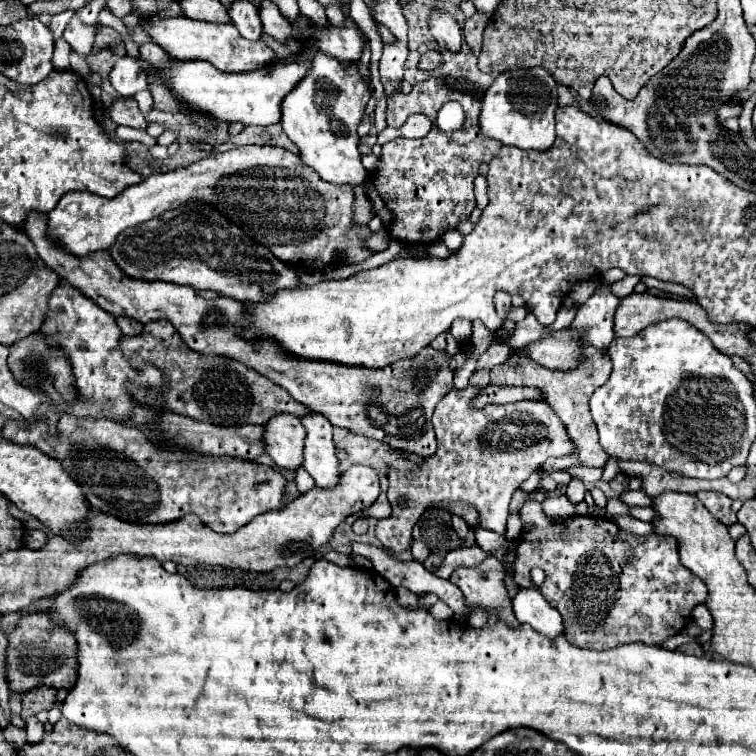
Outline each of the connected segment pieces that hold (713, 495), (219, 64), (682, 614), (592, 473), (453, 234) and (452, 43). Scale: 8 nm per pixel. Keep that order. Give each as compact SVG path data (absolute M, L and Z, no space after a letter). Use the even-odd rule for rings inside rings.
M698 492L696 498L706 506L706 510L716 518L720 520L724 526L732 526L736 524L736 512L730 508L732 500L726 496L726 494L720 494L720 492Z
M178 16L178 18L170 18L170 20L162 20L162 22L152 24L148 32L158 46L162 46L168 54L172 54L172 58L206 60L222 72L258 70L274 58L274 52L266 44L250 42L250 40L242 38L232 22L214 24L214 22L200 22L200 20Z
M528 500L528 504L522 506L520 510L520 520L522 520L522 532L518 538L518 546L516 546L516 560L512 562L512 576L516 580L516 584L520 588L532 588L534 582L530 578L530 570L534 566L540 566L546 574L546 580L542 586L538 586L540 594L546 598L546 602L550 606L554 606L562 618L564 618L564 636L570 644L578 646L578 648L590 648L590 650L606 650L606 648L614 648L618 644L630 644L630 642L644 642L644 644L660 644L662 640L666 640L668 636L678 634L690 620L692 616L692 608L700 602L706 600L706 586L704 582L700 582L698 576L694 576L690 570L686 570L680 562L678 556L678 542L676 538L670 536L660 536L660 534L650 534L650 536L636 536L636 534L628 534L622 528L616 526L616 522L612 520L550 520L544 512L542 512L542 504L538 500ZM626 556L632 558L632 562L626 562Z
M574 466L574 468L568 468L568 472L572 476L580 476L584 482L590 482L590 484L596 484L602 480L602 468L582 468L582 466Z
M448 230L448 232L442 236L442 242L446 244L448 250L458 250L460 244L462 244L462 234L456 232L456 230Z
M432 8L430 16L428 16L428 28L442 50L452 50L452 52L460 50L460 42L462 42L460 26L452 18L452 14Z

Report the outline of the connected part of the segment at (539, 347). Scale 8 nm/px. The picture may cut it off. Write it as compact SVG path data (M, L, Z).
M564 328L556 334L542 338L542 342L528 344L526 352L532 360L546 368L570 370L578 364L578 358L582 356L582 344L568 328Z

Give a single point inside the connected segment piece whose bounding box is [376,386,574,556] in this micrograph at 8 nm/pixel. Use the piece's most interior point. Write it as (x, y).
(483, 456)

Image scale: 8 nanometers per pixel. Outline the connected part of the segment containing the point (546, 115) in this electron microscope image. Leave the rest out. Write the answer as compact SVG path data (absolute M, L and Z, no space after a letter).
M544 68L502 72L482 98L480 130L506 146L522 150L548 150L554 144L554 110L558 106L558 84Z

